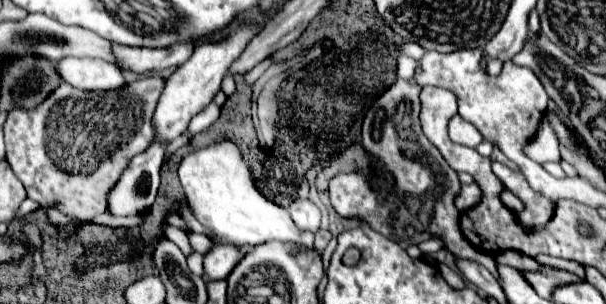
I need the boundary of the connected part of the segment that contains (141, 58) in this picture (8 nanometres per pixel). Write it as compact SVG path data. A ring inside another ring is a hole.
M177 42L169 48L131 48L113 44L113 50L125 70L159 72L163 68L181 66L193 54L195 42Z

